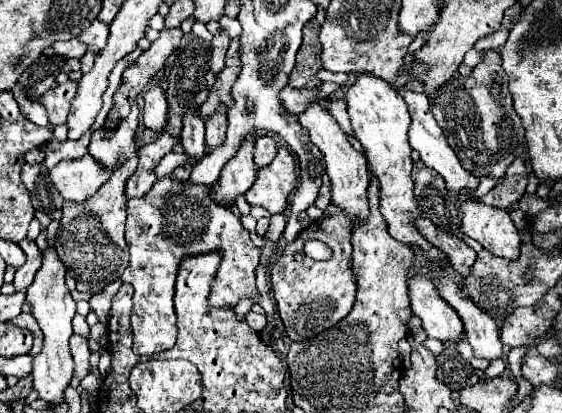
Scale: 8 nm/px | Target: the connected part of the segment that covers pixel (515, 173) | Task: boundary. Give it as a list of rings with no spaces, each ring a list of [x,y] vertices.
[[[517,157],[507,167],[505,177],[499,179],[497,185],[485,197],[481,197],[481,201],[491,207],[507,209],[525,195],[525,187],[527,187],[527,167],[525,167],[525,161]]]

